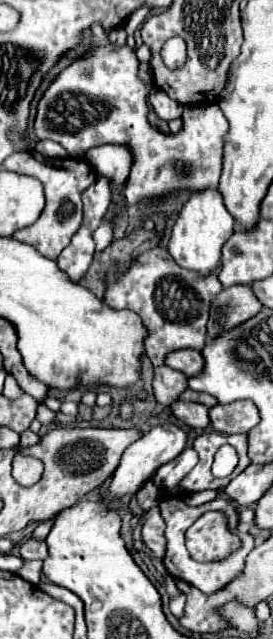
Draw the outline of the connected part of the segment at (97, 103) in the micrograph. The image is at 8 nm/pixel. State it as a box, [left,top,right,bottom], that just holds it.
[34,31,228,205]

